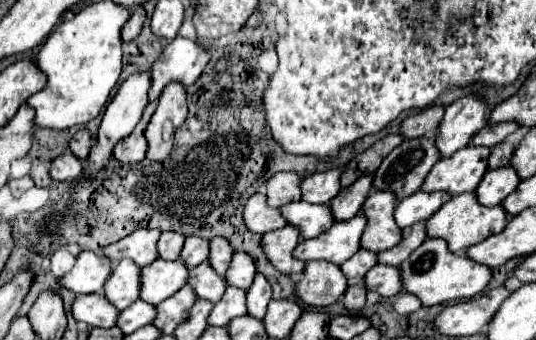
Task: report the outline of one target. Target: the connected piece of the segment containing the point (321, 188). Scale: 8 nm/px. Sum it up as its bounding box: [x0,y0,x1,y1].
[302,167,342,203]

